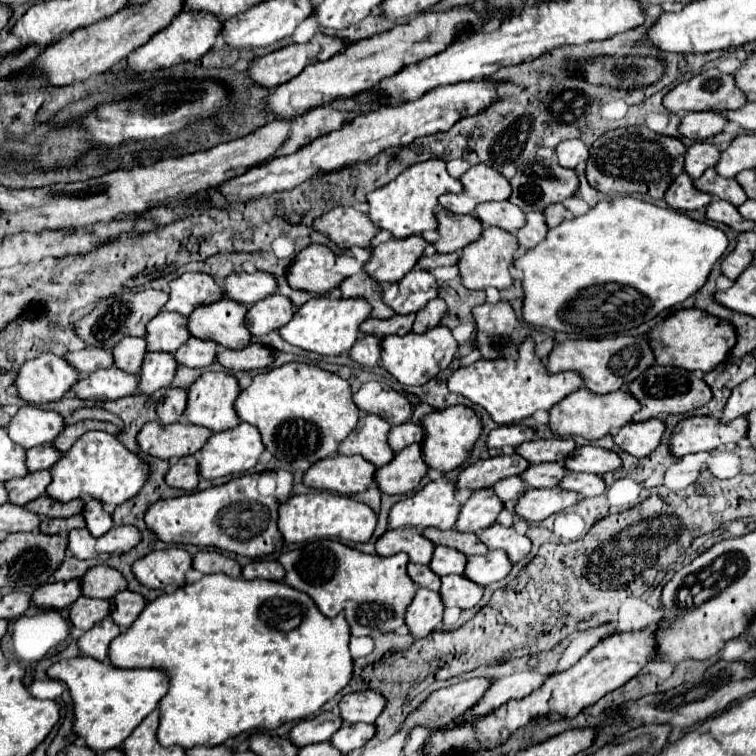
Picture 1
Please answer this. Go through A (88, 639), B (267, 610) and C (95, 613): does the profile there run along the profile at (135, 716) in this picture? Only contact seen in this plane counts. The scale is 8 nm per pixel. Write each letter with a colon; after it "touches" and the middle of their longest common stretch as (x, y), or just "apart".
A: touches (93, 657)
B: touches (146, 668)
C: apart

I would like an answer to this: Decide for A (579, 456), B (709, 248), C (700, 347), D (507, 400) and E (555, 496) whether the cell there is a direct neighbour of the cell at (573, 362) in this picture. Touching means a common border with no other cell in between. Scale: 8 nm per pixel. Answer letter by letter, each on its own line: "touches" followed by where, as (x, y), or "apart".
A: apart
B: touches (599, 338)
C: touches (651, 349)
D: touches (563, 371)
E: apart

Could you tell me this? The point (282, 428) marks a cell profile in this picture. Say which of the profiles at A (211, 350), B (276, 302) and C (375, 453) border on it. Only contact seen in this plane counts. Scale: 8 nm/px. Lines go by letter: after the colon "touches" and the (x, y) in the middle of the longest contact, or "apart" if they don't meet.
A: apart
B: apart
C: touches (349, 434)

